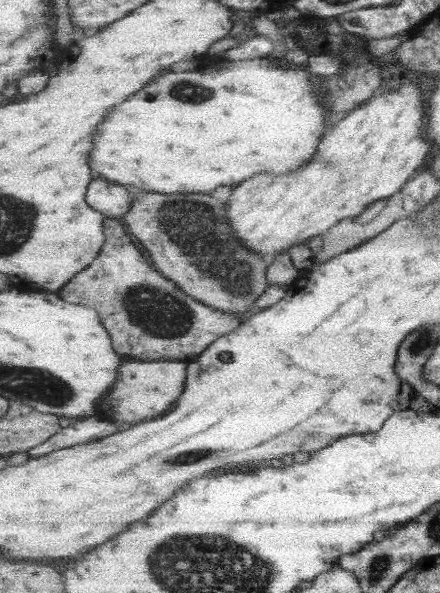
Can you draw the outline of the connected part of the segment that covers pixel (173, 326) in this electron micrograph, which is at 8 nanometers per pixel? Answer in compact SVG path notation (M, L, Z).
M105 219L104 234L106 242L93 261L93 267L78 273L73 283L67 284L58 294L69 303L101 311L100 317L112 336L115 351L126 359L197 362L213 342L241 325L238 315L204 304L151 267L127 235L123 223Z

